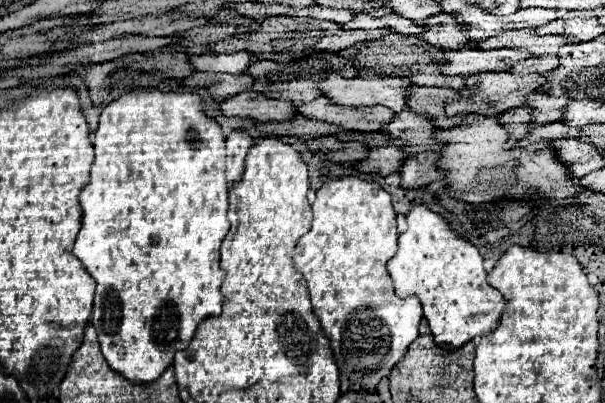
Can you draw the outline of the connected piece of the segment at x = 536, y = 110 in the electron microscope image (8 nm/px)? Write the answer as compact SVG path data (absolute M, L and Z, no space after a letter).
M531 92L527 96L525 106L533 110L531 122L535 124L551 124L557 122L563 116L563 106L569 102L569 98L551 98L549 94L541 92Z

